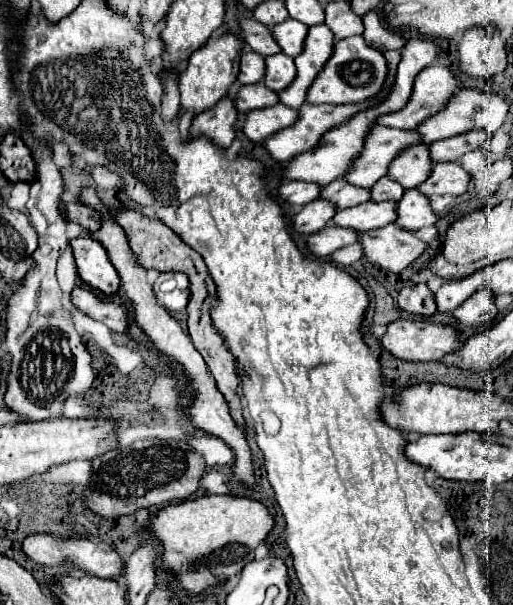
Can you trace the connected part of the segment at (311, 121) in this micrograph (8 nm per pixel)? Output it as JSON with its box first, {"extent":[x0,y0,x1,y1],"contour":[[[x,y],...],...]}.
{"extent":[264,102,372,162],"contour":[[[304,102],[302,108],[300,108],[302,118],[298,118],[298,122],[294,126],[290,126],[286,130],[280,130],[278,134],[270,136],[264,144],[266,144],[268,152],[272,154],[272,158],[276,158],[280,162],[290,162],[298,154],[304,154],[304,152],[312,150],[328,130],[342,126],[346,120],[350,120],[352,116],[356,116],[358,112],[364,112],[368,108],[372,108],[372,106],[368,106],[368,102],[350,104],[350,106],[330,106],[330,104],[326,104],[326,106],[310,106],[308,102]]]}

